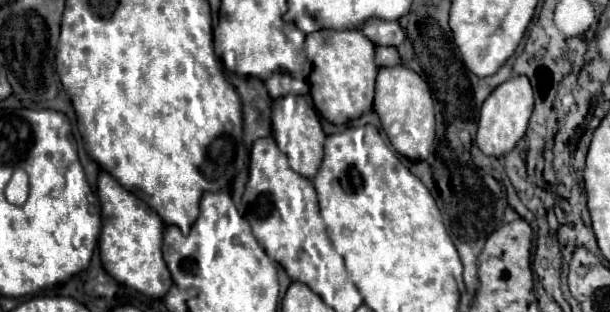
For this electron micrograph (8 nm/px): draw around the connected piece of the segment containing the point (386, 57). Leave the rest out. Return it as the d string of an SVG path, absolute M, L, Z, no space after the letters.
M377 46L375 54L377 54L377 64L379 66L397 66L397 64L401 64L399 52L393 46Z

